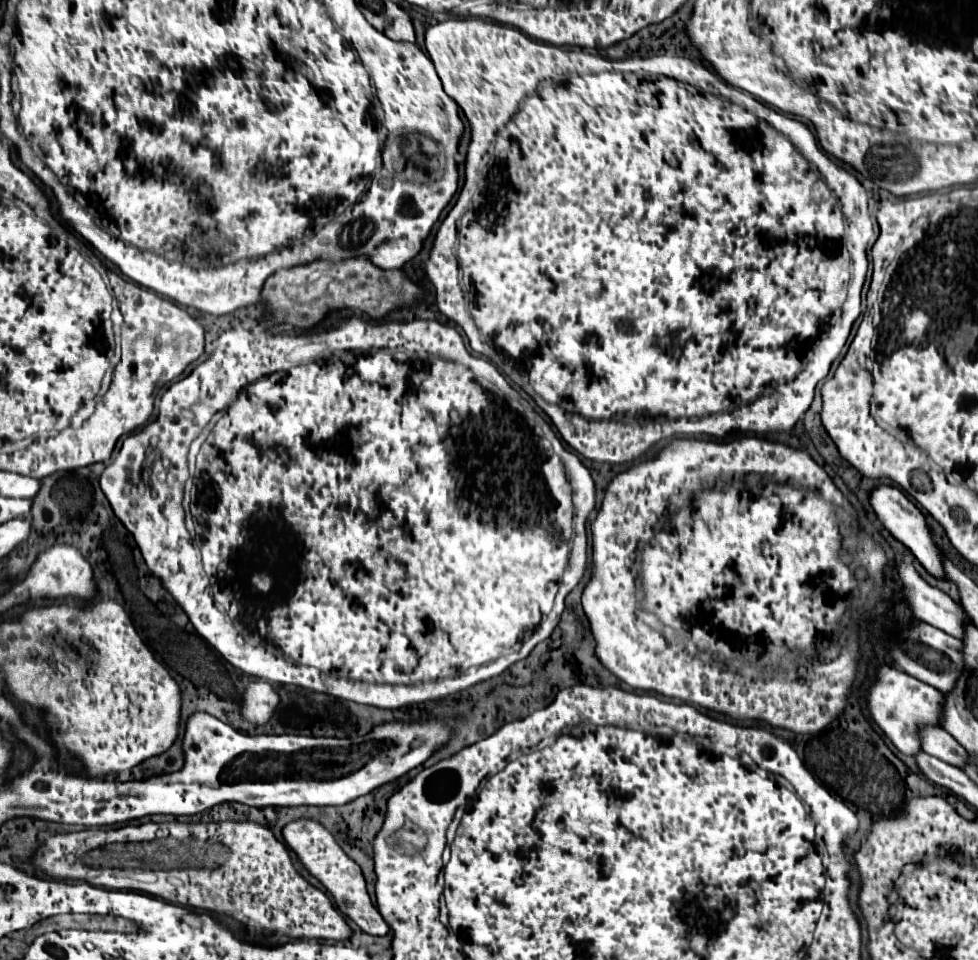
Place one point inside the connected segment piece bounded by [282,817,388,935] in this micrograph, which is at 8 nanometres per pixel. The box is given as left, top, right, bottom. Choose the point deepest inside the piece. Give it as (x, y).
(315, 846)

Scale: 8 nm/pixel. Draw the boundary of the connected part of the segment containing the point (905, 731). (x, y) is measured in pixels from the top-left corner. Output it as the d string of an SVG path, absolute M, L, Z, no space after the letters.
M882 665L876 669L876 679L868 689L866 705L872 721L884 731L894 747L906 755L914 755L916 751L920 751L920 743L916 743L916 727L926 721L938 723L936 715L940 713L940 691L906 675L896 667Z

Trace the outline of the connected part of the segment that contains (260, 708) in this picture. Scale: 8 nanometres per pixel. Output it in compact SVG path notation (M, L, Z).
M252 681L244 693L242 715L256 725L266 723L278 705L278 693L266 681Z

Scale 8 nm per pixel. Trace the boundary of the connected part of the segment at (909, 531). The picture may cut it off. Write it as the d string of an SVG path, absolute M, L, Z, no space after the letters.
M892 485L874 487L870 493L870 507L874 509L880 523L892 533L892 537L898 539L902 545L906 545L912 551L912 555L924 565L924 569L928 573L932 573L934 577L944 577L944 569L940 563L940 551L930 537L930 529L926 527L924 515L920 513L920 509L912 501L906 499L906 495L898 487L892 487Z

